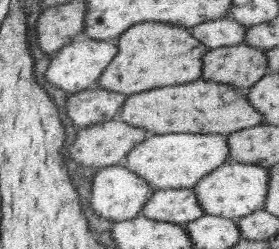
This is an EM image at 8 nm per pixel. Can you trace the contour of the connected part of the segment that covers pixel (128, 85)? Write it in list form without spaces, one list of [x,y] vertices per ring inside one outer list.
[[[139,23],[117,39],[118,52],[101,72],[96,86],[126,96],[160,87],[193,82],[202,77],[202,59],[207,46],[190,34],[190,28],[165,23]]]

